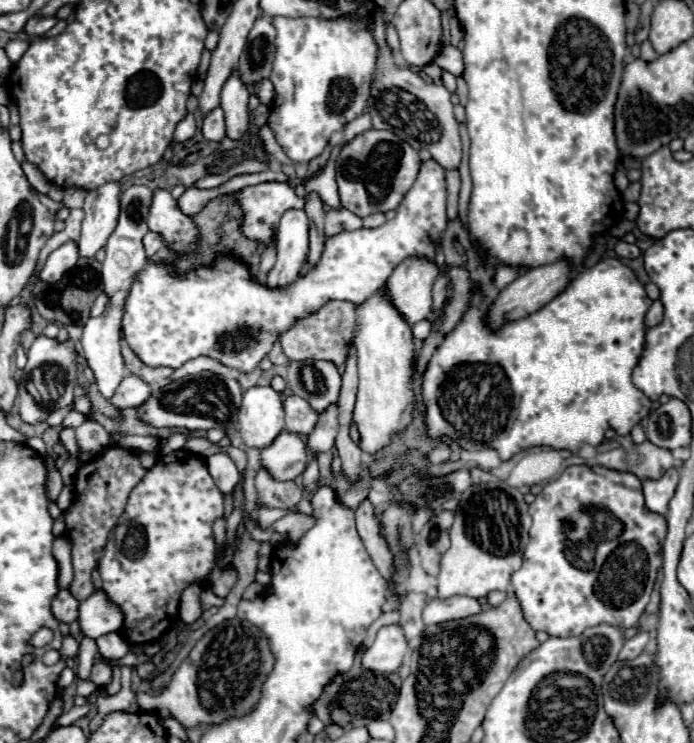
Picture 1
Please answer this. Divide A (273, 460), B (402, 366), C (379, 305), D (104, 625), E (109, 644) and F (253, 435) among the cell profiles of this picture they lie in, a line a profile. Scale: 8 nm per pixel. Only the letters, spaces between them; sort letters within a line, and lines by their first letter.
A
B C
D
E
F

